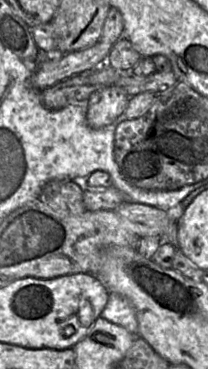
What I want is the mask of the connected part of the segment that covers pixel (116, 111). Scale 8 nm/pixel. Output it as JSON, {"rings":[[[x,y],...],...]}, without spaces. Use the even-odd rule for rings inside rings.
{"rings":[[[117,86],[100,87],[91,94],[87,104],[88,125],[99,129],[112,124],[125,112],[129,100],[130,96]]]}

